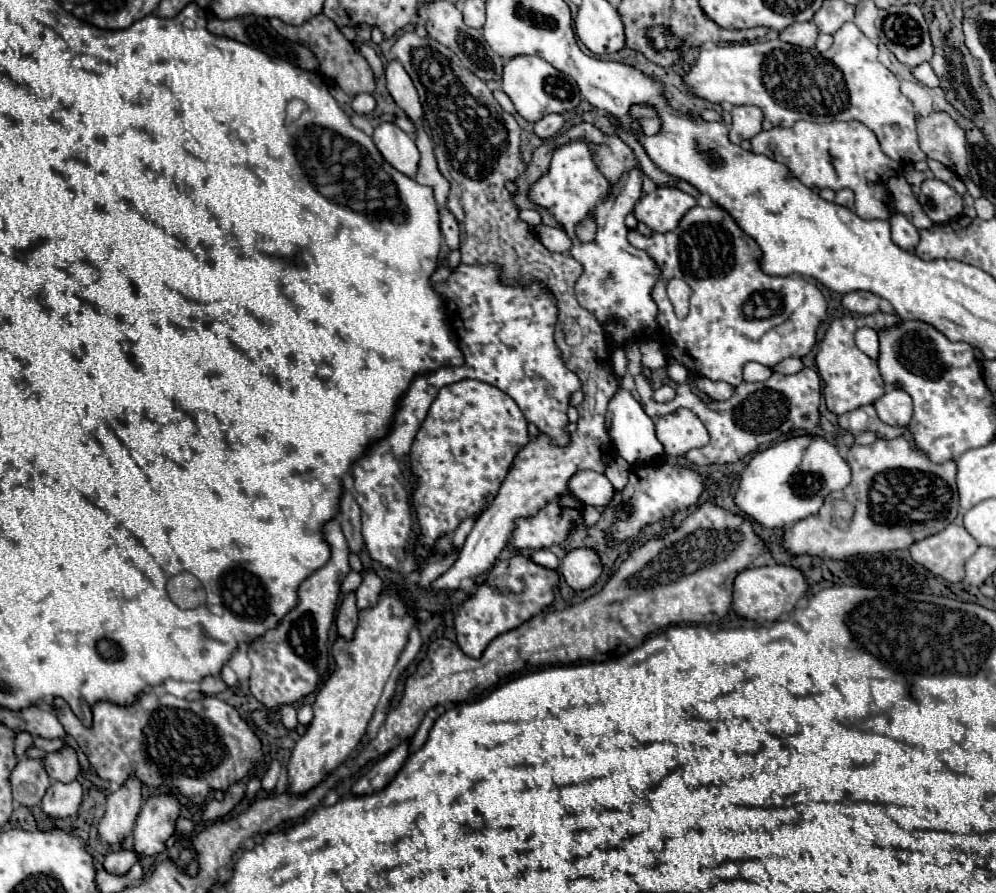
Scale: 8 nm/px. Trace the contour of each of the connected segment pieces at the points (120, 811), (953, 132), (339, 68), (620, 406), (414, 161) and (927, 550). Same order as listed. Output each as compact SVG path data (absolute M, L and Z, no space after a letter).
M129 778L119 790L107 796L105 816L97 826L97 836L107 846L119 846L133 830L135 818L141 810L141 782Z
M931 112L929 116L919 118L917 132L919 146L927 158L945 164L959 178L969 178L965 130L947 112Z
M315 16L311 20L307 20L305 24L301 26L291 26L291 24L285 24L281 22L279 18L271 18L269 24L283 36L283 38L289 38L293 42L301 42L303 46L307 46L317 62L319 62L319 74L325 78L325 80L331 80L335 82L345 94L349 96L355 96L359 92L367 92L367 94L373 94L375 90L375 76L373 76L373 70L369 68L367 60L355 50L355 46L341 34L341 30L337 28L335 22L331 22L329 18L325 16Z
M621 388L615 392L615 396L609 402L607 408L607 432L611 436L613 448L615 452L627 460L631 466L637 466L641 462L651 462L651 460L659 460L665 456L663 444L657 440L655 436L655 422L645 414L645 410L641 408L641 404L631 396L629 390Z
M381 122L373 132L373 142L383 158L405 176L417 174L419 150L415 142L393 122Z
M949 524L939 534L915 542L909 552L911 558L929 572L949 582L961 582L965 558L971 558L977 548L975 538L963 526Z

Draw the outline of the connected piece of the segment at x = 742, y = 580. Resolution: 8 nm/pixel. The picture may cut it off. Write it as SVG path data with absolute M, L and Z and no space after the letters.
M767 564L761 568L743 570L735 576L735 592L733 592L733 610L735 614L753 620L753 622L775 622L781 614L789 614L795 608L795 602L805 596L807 582L805 576L791 566Z

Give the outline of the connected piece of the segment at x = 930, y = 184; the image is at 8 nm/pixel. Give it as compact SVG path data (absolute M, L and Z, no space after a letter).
M927 178L921 184L917 200L923 212L937 224L945 224L951 218L963 214L963 198L955 190L951 190L945 182L935 178Z

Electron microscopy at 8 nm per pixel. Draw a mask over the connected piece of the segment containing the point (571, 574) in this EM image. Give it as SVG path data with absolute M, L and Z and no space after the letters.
M577 548L563 558L561 574L575 592L587 590L601 576L601 560L593 550Z

